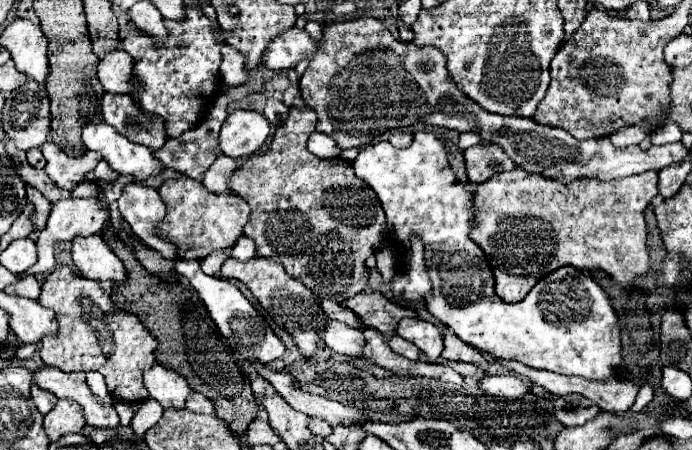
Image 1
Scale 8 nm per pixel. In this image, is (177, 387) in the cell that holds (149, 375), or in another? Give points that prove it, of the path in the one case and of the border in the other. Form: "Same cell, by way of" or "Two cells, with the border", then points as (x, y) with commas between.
Same cell, by way of (164, 378)

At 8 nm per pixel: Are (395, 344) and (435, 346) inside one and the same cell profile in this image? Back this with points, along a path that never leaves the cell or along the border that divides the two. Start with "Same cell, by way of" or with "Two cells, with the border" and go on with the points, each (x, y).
Two cells, with the border (394, 334), (400, 335), (402, 336), (402, 338), (405, 338), (406, 340), (412, 342), (412, 344), (415, 344), (421, 350), (421, 353)

